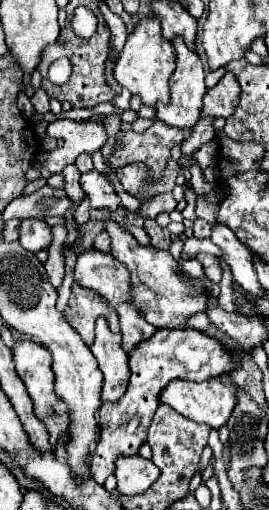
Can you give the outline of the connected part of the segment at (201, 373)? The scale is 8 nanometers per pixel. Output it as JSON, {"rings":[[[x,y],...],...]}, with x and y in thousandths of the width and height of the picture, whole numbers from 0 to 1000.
{"rings":[[[658,643],[658,647],[584,647],[546,671],[517,671],[480,690],[480,722],[487,741],[472,753],[472,769],[435,788],[383,788],[368,804],[368,867],[346,890],[346,941],[383,949],[398,933],[420,929],[428,898],[465,890],[509,890],[517,875],[546,859],[546,839],[561,820],[591,796],[591,769],[621,757],[628,745],[680,741],[710,749],[755,749],[822,737],[829,729],[859,729],[874,710],[859,694],[799,667],[762,659],[717,643]]]}

